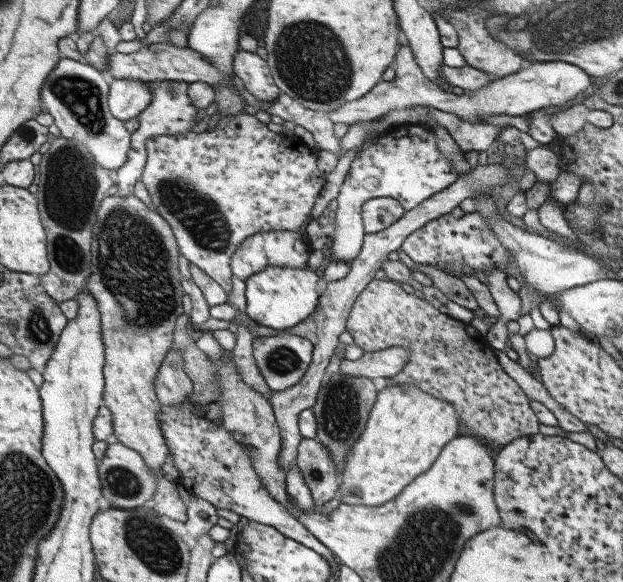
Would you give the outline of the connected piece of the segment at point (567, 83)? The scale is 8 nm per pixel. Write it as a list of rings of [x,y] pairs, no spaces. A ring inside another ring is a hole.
[[[407,38],[401,45],[401,51],[396,60],[397,65],[394,68],[396,74],[393,81],[381,81],[364,99],[344,104],[337,110],[327,112],[327,118],[334,124],[353,125],[361,121],[377,120],[387,112],[398,108],[413,109],[422,106],[455,114],[457,118],[465,120],[469,124],[477,124],[482,123],[485,118],[495,115],[521,117],[533,113],[533,110],[541,110],[545,106],[563,106],[563,104],[579,98],[579,94],[583,94],[591,88],[591,76],[575,64],[568,64],[564,61],[530,61],[521,71],[509,75],[505,79],[489,82],[486,87],[477,91],[464,90],[463,94],[453,94],[446,86],[433,84],[421,72]]]

